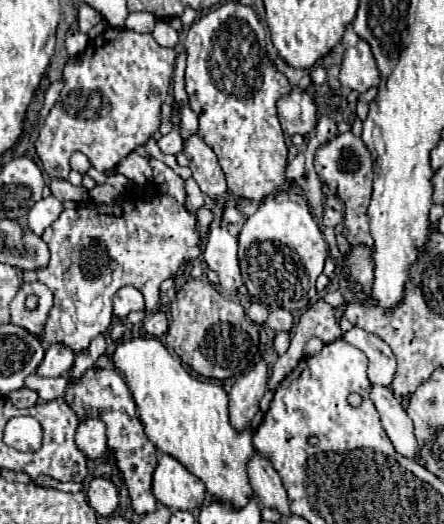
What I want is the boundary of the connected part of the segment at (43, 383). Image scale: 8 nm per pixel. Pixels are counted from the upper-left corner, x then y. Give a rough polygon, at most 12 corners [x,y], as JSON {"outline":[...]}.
{"outline":[[27,376],[25,386],[49,402],[65,396],[67,376]]}

